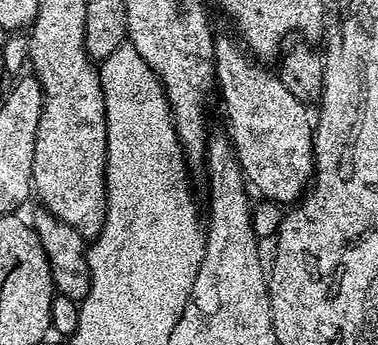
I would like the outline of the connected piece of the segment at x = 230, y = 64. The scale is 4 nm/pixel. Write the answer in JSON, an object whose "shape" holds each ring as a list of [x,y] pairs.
{"shape":[[[216,36],[215,76],[218,92],[223,92],[223,109],[227,112],[226,132],[231,138],[243,176],[250,188],[260,193],[260,198],[284,207],[298,202],[308,192],[315,171],[315,135],[313,117],[307,114],[308,106],[300,102],[285,87],[274,68],[266,69],[234,36]]]}

